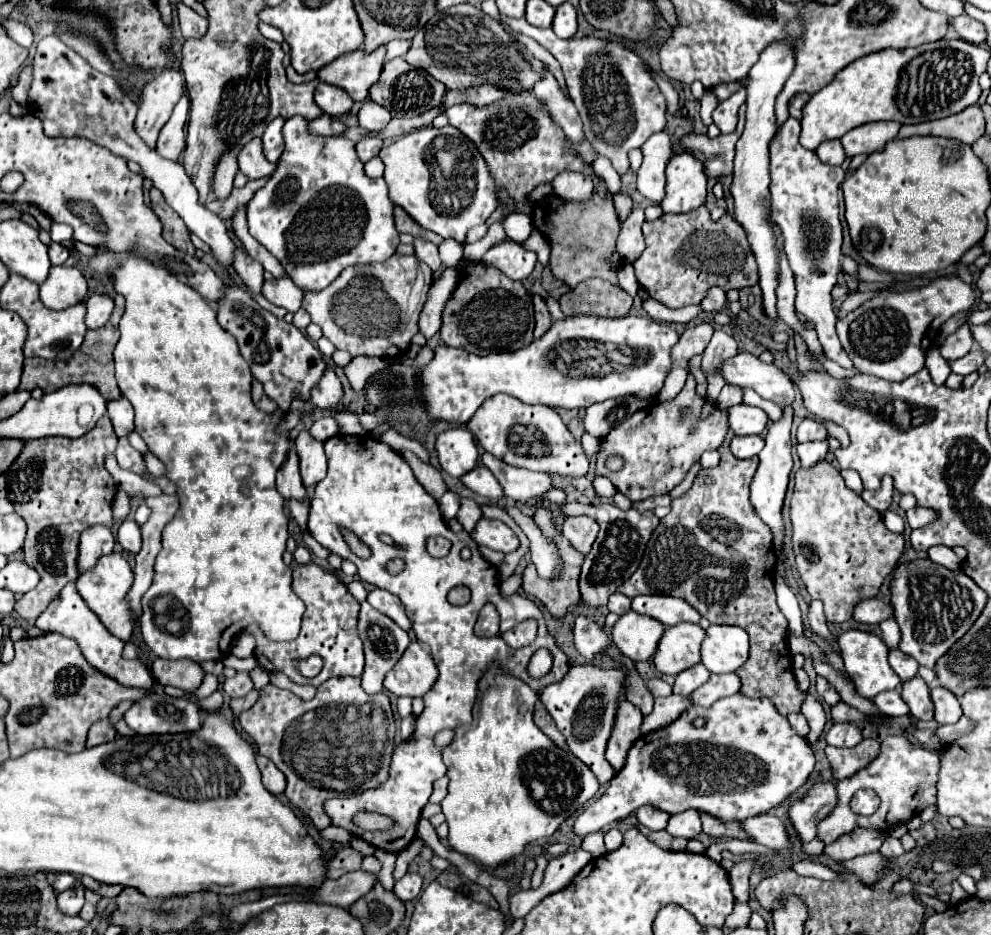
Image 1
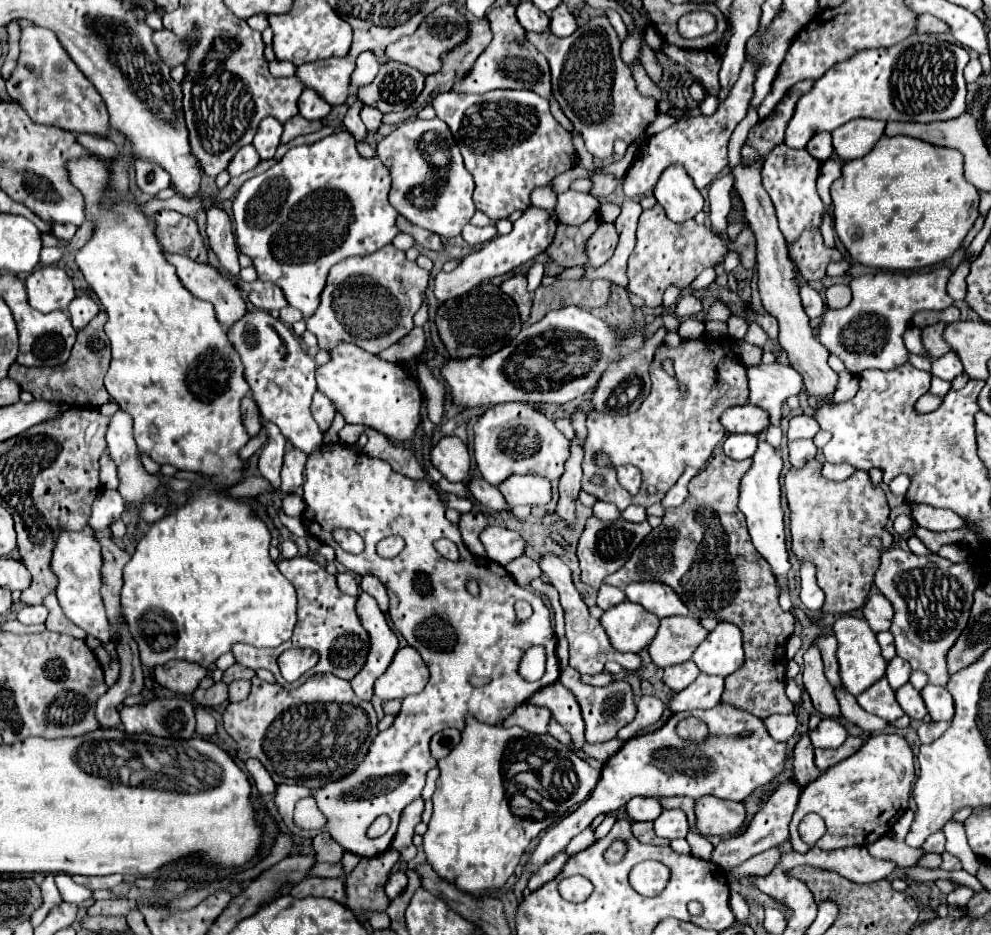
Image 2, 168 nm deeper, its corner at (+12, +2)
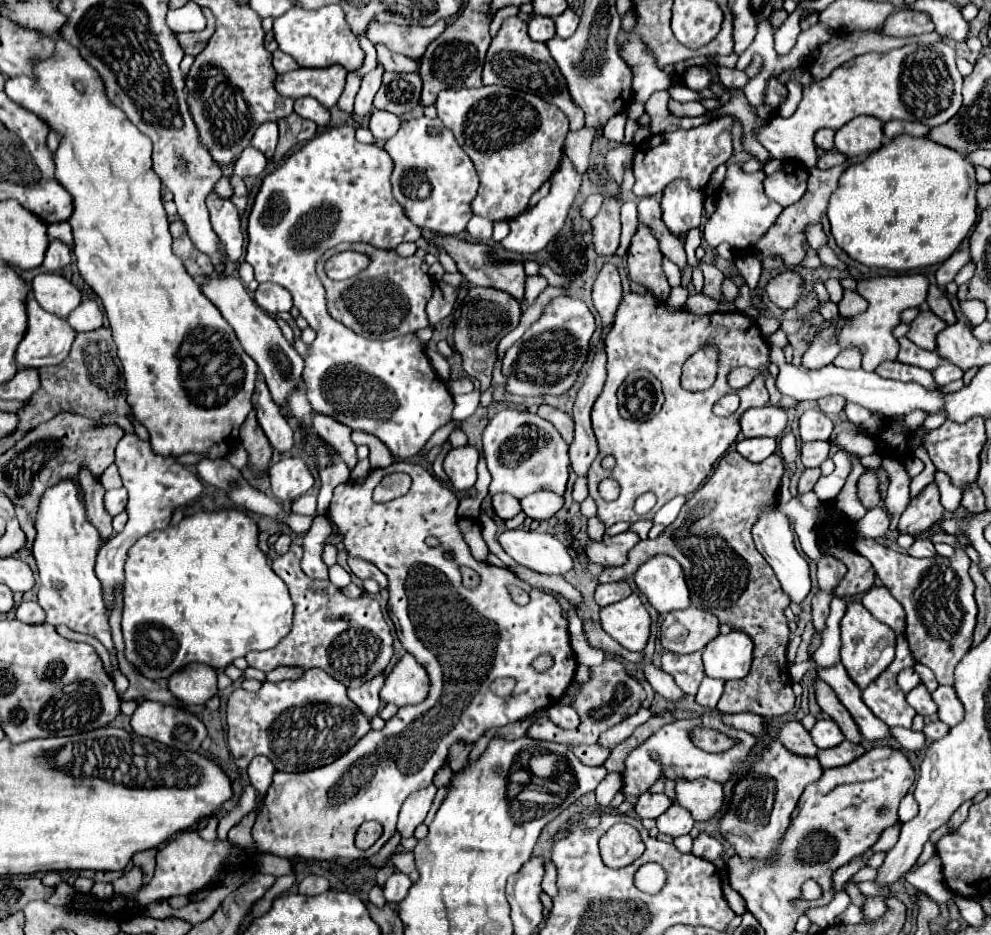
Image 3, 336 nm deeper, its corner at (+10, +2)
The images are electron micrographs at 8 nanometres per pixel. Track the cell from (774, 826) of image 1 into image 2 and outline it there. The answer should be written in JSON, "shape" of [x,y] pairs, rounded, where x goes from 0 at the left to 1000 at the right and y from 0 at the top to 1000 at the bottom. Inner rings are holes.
{"shape":[[[707,852],[701,861],[703,887],[707,893],[736,893],[750,884],[752,861],[724,852]]]}

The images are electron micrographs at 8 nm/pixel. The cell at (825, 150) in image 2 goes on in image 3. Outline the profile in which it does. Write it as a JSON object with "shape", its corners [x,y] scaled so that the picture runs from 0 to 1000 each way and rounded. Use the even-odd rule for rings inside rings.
{"shape":[[[826,138],[822,142],[822,155],[830,161],[837,161],[837,159],[841,159],[841,147],[843,147],[841,138]]]}

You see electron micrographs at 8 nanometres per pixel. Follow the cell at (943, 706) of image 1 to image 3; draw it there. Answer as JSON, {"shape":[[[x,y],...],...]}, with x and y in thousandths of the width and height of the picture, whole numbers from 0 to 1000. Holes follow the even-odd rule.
{"shape":[[[948,733],[941,739],[941,750],[948,756],[948,769],[952,773],[956,773],[958,778],[962,778],[962,775],[966,775],[966,773],[972,771],[974,758],[972,758],[972,752],[968,750],[968,745],[966,745],[966,741],[964,741],[962,735]]]}

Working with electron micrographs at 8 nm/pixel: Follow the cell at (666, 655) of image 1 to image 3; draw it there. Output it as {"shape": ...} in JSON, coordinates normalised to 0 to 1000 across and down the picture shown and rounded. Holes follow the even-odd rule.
{"shape":[[[693,649],[673,656],[667,668],[667,688],[679,698],[707,696],[726,679],[726,662],[709,651]]]}

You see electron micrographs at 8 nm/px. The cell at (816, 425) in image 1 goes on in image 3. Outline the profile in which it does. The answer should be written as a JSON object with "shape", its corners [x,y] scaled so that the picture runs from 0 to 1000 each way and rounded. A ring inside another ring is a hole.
{"shape":[[[812,440],[806,448],[806,459],[810,472],[824,472],[824,470],[837,472],[841,463],[841,452],[828,440]]]}

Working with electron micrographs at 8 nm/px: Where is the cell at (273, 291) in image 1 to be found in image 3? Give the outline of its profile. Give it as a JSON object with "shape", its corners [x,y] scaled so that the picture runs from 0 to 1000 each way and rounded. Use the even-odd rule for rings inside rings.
{"shape":[[[263,303],[261,309],[257,311],[257,322],[265,333],[269,333],[273,337],[292,333],[296,328],[294,313],[282,305],[275,305],[275,303]]]}

